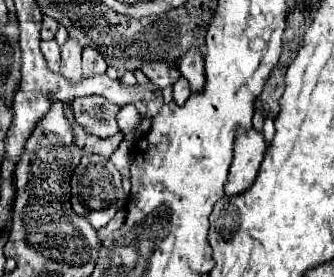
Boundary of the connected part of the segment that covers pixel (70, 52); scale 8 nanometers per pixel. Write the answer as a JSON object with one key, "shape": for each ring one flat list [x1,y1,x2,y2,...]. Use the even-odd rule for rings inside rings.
{"shape":[[75,38,61,44,61,74,71,82,81,80,81,46]]}

